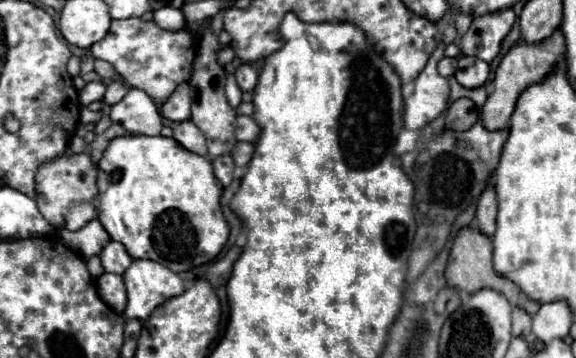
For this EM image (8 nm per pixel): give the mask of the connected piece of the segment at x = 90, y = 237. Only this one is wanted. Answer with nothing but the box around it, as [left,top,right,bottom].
[58,219,110,259]

